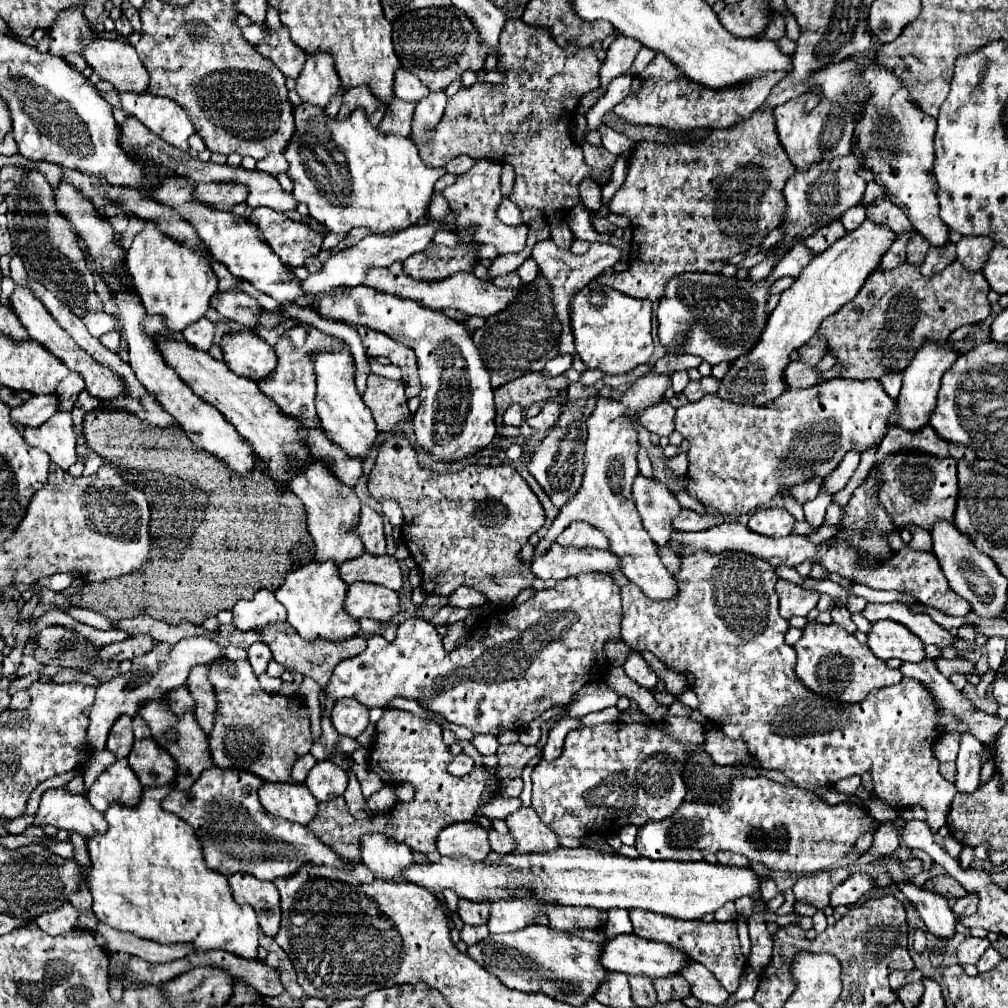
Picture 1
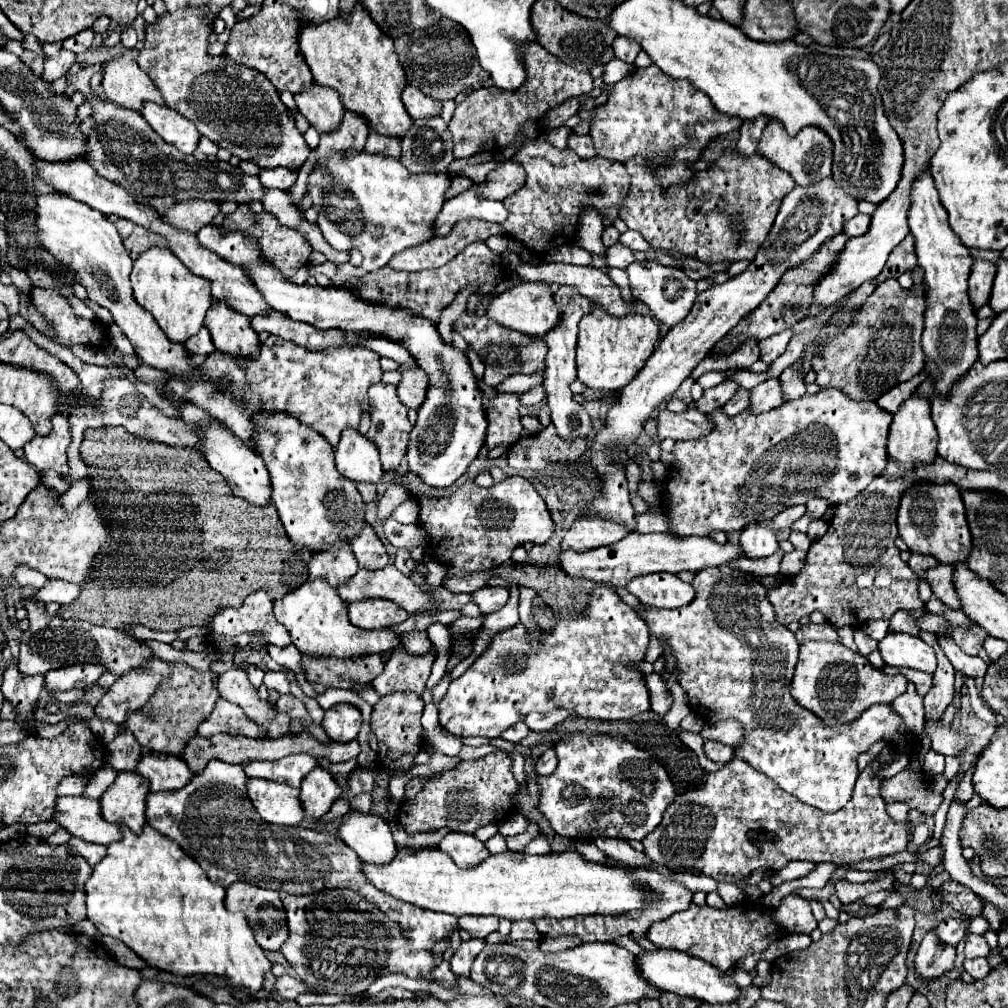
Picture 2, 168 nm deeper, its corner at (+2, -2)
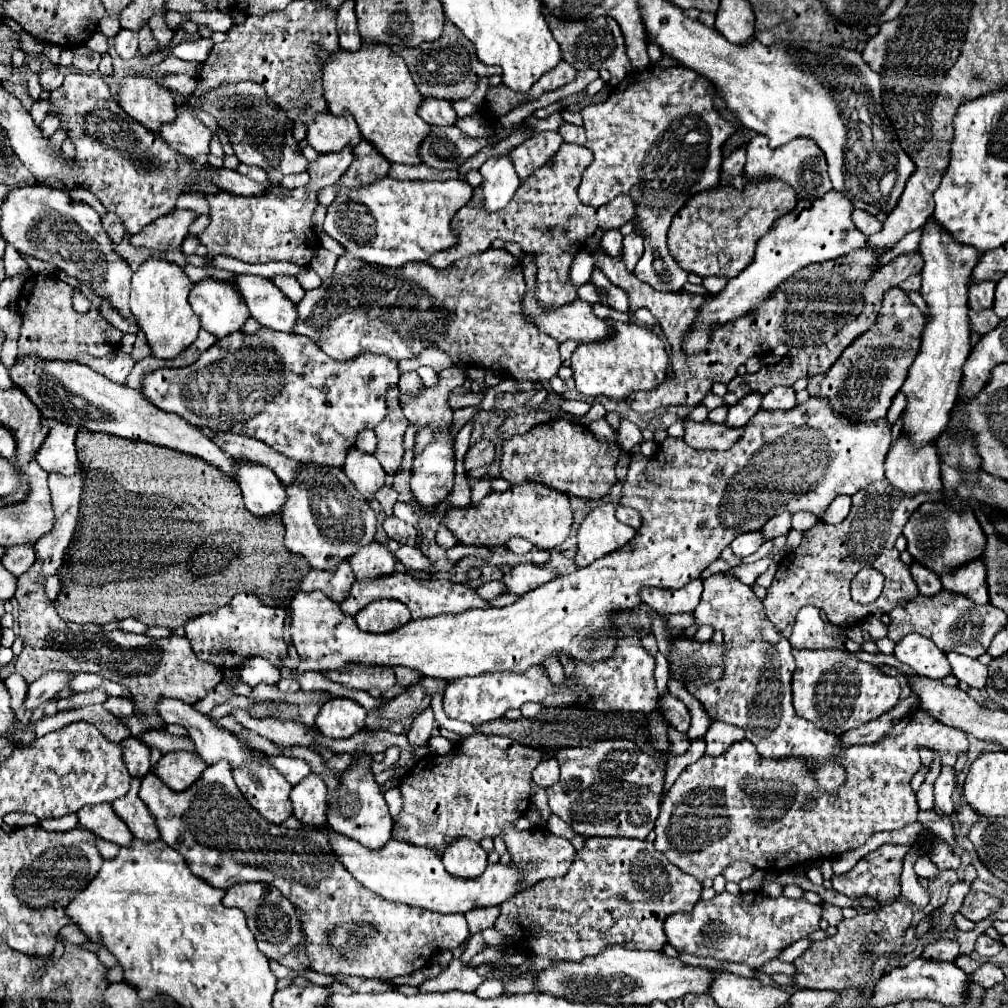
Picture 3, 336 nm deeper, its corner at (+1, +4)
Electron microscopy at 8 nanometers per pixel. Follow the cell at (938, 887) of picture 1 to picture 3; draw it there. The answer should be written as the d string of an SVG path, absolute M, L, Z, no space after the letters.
M970 890L964 898L964 904L962 904L962 914L972 920L972 922L978 922L978 920L984 920L986 916L990 916L998 906L1002 906L1002 902L990 894L982 894L978 890Z

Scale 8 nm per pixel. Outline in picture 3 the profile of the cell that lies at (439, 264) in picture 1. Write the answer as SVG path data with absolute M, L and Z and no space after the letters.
M488 248L480 254L462 258L448 266L448 270L436 270L424 262L410 262L400 268L374 266L354 258L348 250L338 258L336 272L332 278L324 280L320 288L308 290L306 296L296 304L298 322L294 332L304 334L316 342L330 358L348 360L362 352L384 354L392 360L414 358L418 352L430 344L438 344L448 350L454 362L464 360L468 366L496 368L502 376L514 380L540 380L548 382L558 376L562 366L558 354L558 342L546 334L540 334L522 316L522 294L524 294L522 264L506 250Z

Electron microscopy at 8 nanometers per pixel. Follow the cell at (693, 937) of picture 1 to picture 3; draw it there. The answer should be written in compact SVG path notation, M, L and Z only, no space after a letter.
M722 892L712 900L700 900L694 904L692 912L672 914L666 918L664 932L668 942L678 952L688 952L702 958L746 962L748 966L760 968L766 960L776 958L782 948L820 930L820 914L822 908L810 904L804 898L768 898L762 892L742 892L732 896Z

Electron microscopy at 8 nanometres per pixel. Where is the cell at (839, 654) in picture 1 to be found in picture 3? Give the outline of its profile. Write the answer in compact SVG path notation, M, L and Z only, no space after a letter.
M794 648L792 654L796 658L796 670L792 676L794 710L822 730L844 734L890 710L900 698L900 684L896 678L882 674L874 664L862 662L846 650Z

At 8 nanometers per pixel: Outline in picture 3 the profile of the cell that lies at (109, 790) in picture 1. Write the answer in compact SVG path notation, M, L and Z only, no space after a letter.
M132 778L128 794L114 800L112 808L136 838L144 842L152 842L158 838L158 828L154 824L154 816L148 812L146 804L140 800L138 788L140 788L140 778Z

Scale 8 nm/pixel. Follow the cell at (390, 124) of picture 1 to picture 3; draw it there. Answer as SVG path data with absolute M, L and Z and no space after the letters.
M362 138L362 142L354 148L354 162L342 176L342 184L346 186L370 184L376 178L388 174L390 166L392 164L368 140Z

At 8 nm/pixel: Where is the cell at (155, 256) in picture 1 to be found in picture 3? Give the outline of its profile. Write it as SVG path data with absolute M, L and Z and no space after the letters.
M148 258L132 276L130 308L138 320L140 330L146 334L146 340L156 358L176 358L184 348L188 348L194 338L198 338L200 318L190 308L188 296L194 288L194 282L188 278L182 266Z

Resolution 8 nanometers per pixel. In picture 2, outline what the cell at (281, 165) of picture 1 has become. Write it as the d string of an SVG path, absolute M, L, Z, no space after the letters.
M273 168L273 170L261 170L259 180L265 188L277 188L277 190L289 190L295 180L297 180L297 172L289 172L285 168Z

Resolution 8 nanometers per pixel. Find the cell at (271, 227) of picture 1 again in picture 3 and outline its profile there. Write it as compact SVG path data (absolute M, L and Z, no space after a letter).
M350 148L334 154L318 154L314 162L308 164L310 182L302 188L288 190L284 186L275 188L276 194L266 190L260 196L238 196L228 192L218 192L210 196L210 226L200 234L200 242L208 248L208 256L232 256L242 262L294 262L308 266L310 258L316 254L318 238L312 230L312 210L316 208L316 194L324 186L332 186L352 164L354 152Z

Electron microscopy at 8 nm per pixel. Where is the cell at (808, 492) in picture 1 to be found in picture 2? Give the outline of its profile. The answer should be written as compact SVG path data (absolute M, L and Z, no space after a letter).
M791 506L791 508L785 508L781 514L777 514L773 520L771 520L771 526L775 530L787 530L795 520L799 520L801 516L805 514L805 506Z

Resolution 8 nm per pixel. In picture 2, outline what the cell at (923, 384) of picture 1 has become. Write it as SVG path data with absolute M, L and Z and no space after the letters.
M911 396L903 402L903 406L899 408L899 412L893 416L893 424L889 428L889 438L887 438L887 454L891 460L895 460L897 464L901 464L905 470L913 470L917 466L925 466L931 464L937 458L937 430L935 424L929 416L931 406L925 398L919 396Z

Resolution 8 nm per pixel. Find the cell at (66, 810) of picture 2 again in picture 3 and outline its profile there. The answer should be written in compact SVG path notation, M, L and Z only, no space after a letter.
M98 804L98 806L82 806L78 810L78 824L98 838L104 838L108 842L114 842L118 846L130 846L132 834L128 826L114 814L110 804Z

